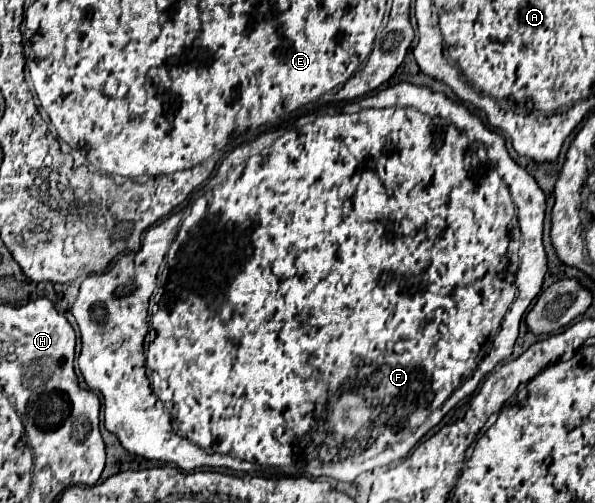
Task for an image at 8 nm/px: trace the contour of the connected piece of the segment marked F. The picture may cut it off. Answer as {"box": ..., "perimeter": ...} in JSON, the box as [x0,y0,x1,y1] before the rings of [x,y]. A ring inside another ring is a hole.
{"box":[71,81,547,482],"perimeter":[[[404,81],[404,82],[399,82],[399,83],[398,83],[398,84],[396,84],[396,85],[393,85],[393,86],[389,86],[389,87],[388,87],[388,88],[387,88],[387,90],[381,90],[381,92],[379,92],[379,94],[373,94],[373,96],[367,96],[367,98],[361,98],[361,100],[355,100],[355,102],[353,102],[353,108],[359,108],[359,110],[357,110],[357,112],[353,112],[353,114],[333,114],[333,116],[331,116],[331,114],[325,114],[325,116],[317,116],[317,118],[315,118],[315,120],[313,120],[313,122],[311,122],[311,124],[305,124],[305,126],[301,126],[301,128],[291,128],[291,130],[287,130],[287,132],[285,132],[285,134],[283,134],[283,132],[284,132],[284,131],[283,131],[283,130],[281,130],[281,129],[279,129],[279,130],[275,130],[275,131],[269,131],[269,132],[265,132],[265,133],[263,133],[263,134],[261,134],[261,135],[259,135],[259,136],[258,136],[258,137],[257,137],[257,138],[256,138],[256,139],[255,139],[255,140],[254,140],[254,141],[252,141],[252,142],[251,142],[251,144],[247,144],[247,146],[237,146],[237,147],[236,147],[236,148],[234,148],[234,149],[233,149],[233,150],[232,150],[232,151],[231,151],[231,152],[230,152],[230,153],[229,153],[229,155],[228,155],[228,156],[227,156],[227,157],[226,157],[226,158],[225,158],[225,159],[224,159],[224,160],[223,160],[223,162],[222,162],[222,164],[221,164],[221,165],[220,165],[220,167],[219,167],[219,169],[218,169],[218,171],[217,171],[217,174],[215,174],[215,176],[213,176],[213,178],[211,178],[211,180],[209,180],[209,182],[207,182],[207,186],[205,186],[205,190],[203,190],[203,194],[201,194],[201,196],[199,196],[199,198],[195,198],[195,202],[193,202],[193,204],[191,204],[191,210],[189,210],[189,214],[187,214],[187,216],[185,216],[185,220],[183,220],[183,222],[181,222],[181,216],[183,216],[183,214],[181,214],[181,212],[177,212],[177,214],[173,214],[173,216],[169,216],[169,218],[165,218],[165,220],[163,220],[163,222],[159,222],[159,224],[157,224],[157,226],[153,226],[153,228],[149,228],[149,230],[147,230],[147,232],[145,232],[145,236],[143,236],[143,242],[141,242],[141,248],[139,248],[139,250],[137,250],[137,252],[131,252],[131,254],[121,254],[121,256],[119,256],[119,258],[117,258],[117,262],[115,262],[115,264],[113,264],[113,266],[109,266],[109,270],[107,270],[107,272],[105,272],[105,274],[91,274],[91,276],[87,276],[87,278],[85,278],[85,280],[83,280],[83,284],[81,284],[81,290],[79,290],[79,296],[77,296],[77,300],[75,300],[75,304],[73,304],[73,310],[71,310],[71,312],[73,312],[73,316],[75,316],[75,320],[77,320],[77,324],[79,324],[79,332],[81,332],[81,344],[83,344],[83,346],[81,346],[81,354],[79,354],[79,370],[81,370],[81,374],[83,374],[83,378],[85,378],[85,382],[87,382],[87,386],[89,386],[89,388],[91,388],[91,390],[99,390],[99,392],[101,392],[101,394],[103,394],[103,400],[105,400],[105,418],[103,418],[103,420],[105,420],[105,428],[107,428],[107,430],[109,430],[109,432],[113,432],[113,434],[115,434],[115,436],[117,436],[117,438],[119,438],[119,442],[121,442],[121,444],[123,444],[123,448],[125,448],[125,450],[129,450],[129,452],[131,452],[131,454],[137,454],[137,456],[143,456],[143,458],[149,458],[149,460],[163,460],[163,462],[169,462],[169,464],[175,464],[175,466],[179,466],[179,468],[181,468],[181,470],[193,470],[193,468],[199,468],[199,466],[213,466],[213,468],[231,468],[231,460],[235,460],[235,458],[241,458],[241,460],[245,460],[245,462],[257,462],[257,464],[265,464],[265,466],[291,466],[291,464],[293,464],[293,466],[297,466],[297,470],[301,470],[301,472],[303,472],[303,474],[311,474],[311,476],[329,476],[329,478],[335,478],[335,480],[343,480],[343,482],[353,482],[353,480],[355,480],[355,478],[357,478],[357,476],[359,476],[359,474],[361,474],[361,472],[367,472],[367,470],[373,470],[373,468],[379,468],[379,466],[387,466],[387,464],[389,464],[389,462],[395,462],[395,460],[401,460],[401,458],[405,458],[405,456],[407,456],[407,452],[409,452],[409,450],[411,450],[411,448],[413,448],[413,446],[415,446],[415,444],[417,444],[417,442],[419,442],[419,440],[421,440],[421,438],[423,438],[423,436],[425,436],[425,434],[427,434],[427,432],[429,432],[429,430],[431,430],[431,428],[433,428],[433,426],[435,426],[435,424],[439,424],[439,420],[441,420],[441,418],[443,418],[443,416],[445,416],[445,414],[447,414],[447,412],[449,412],[449,410],[451,410],[451,409],[453,409],[453,408],[454,408],[454,407],[455,407],[455,406],[456,406],[456,405],[457,405],[457,404],[458,404],[458,403],[459,403],[459,402],[460,402],[460,401],[462,401],[462,400],[463,400],[463,399],[465,399],[465,398],[469,398],[469,397],[470,397],[470,396],[471,396],[471,395],[472,395],[472,394],[473,394],[473,392],[475,392],[475,388],[477,388],[477,386],[479,386],[479,382],[481,382],[481,378],[483,378],[483,376],[487,376],[487,374],[489,374],[489,372],[491,372],[491,370],[493,370],[493,368],[495,368],[495,366],[497,366],[497,364],[499,364],[499,362],[501,362],[501,360],[505,360],[505,358],[509,358],[509,356],[511,356],[511,354],[513,354],[513,344],[515,344],[515,340],[517,340],[517,336],[519,336],[519,324],[521,324],[521,318],[523,318],[523,314],[525,314],[525,310],[527,310],[527,308],[529,308],[529,304],[531,304],[531,300],[533,300],[533,298],[535,298],[535,296],[537,296],[537,294],[539,294],[539,292],[541,292],[541,284],[543,284],[543,278],[545,278],[545,274],[547,274],[547,254],[545,254],[545,246],[543,246],[543,220],[545,220],[545,194],[543,194],[543,190],[541,190],[541,188],[539,188],[539,186],[537,186],[537,182],[535,182],[535,178],[533,178],[533,176],[529,176],[529,174],[527,174],[527,172],[525,172],[525,170],[523,170],[523,168],[521,168],[521,166],[517,166],[517,164],[515,164],[515,162],[513,162],[513,160],[511,160],[511,156],[509,156],[509,154],[507,154],[507,148],[505,148],[505,140],[503,140],[503,136],[499,136],[499,134],[497,134],[497,132],[493,132],[493,130],[489,130],[489,128],[487,128],[487,126],[485,126],[485,124],[483,124],[483,122],[481,122],[481,120],[479,120],[479,118],[477,118],[477,116],[475,116],[475,114],[471,114],[471,112],[469,112],[469,110],[467,110],[467,108],[466,108],[466,107],[465,107],[465,106],[463,106],[463,105],[461,105],[461,104],[460,104],[460,103],[457,103],[457,102],[455,102],[455,101],[453,101],[453,100],[449,100],[449,98],[447,98],[447,96],[445,96],[445,94],[435,94],[435,92],[431,92],[431,90],[427,90],[427,88],[426,88],[426,87],[422,87],[422,86],[418,86],[418,85],[414,85],[414,84],[412,84],[412,83],[409,83],[409,82],[405,82],[405,81]],[[485,148],[487,148],[487,156],[489,156],[489,158],[491,158],[491,160],[493,160],[493,162],[495,162],[495,166],[497,166],[497,168],[499,168],[499,172],[505,172],[505,174],[503,174],[503,177],[502,177],[502,176],[501,176],[501,174],[499,174],[499,173],[498,173],[498,171],[497,171],[497,168],[495,168],[495,166],[493,166],[493,164],[491,164],[491,162],[489,162],[489,158],[487,158],[487,156],[485,156]],[[165,252],[167,252],[167,260],[169,260],[169,268],[161,268],[161,270],[163,270],[163,272],[159,272],[159,270],[160,270],[160,266],[161,266],[161,265],[162,265],[162,264],[163,264],[163,258],[165,258]],[[357,368],[363,368],[363,374],[359,374],[359,372],[355,372],[355,370],[357,370]],[[431,404],[433,404],[433,410],[435,410],[435,408],[439,408],[439,406],[441,406],[441,408],[442,408],[442,410],[441,410],[441,414],[439,414],[439,410],[437,410],[437,414],[433,414],[433,418],[427,418],[427,416],[429,416],[429,406],[431,406]],[[373,422],[375,422],[375,426],[379,426],[379,428],[377,428],[377,430],[379,430],[379,436],[378,436],[378,437],[377,437],[377,438],[373,438],[373,442],[371,442],[371,436],[373,436],[373,428],[371,428],[371,424],[373,424]],[[355,432],[361,432],[361,434],[359,434],[359,436],[361,436],[361,438],[359,438],[359,442],[371,442],[371,444],[369,444],[369,446],[357,446],[357,450],[353,450],[353,434],[355,434]],[[201,446],[203,446],[203,448],[205,448],[205,450],[221,450],[221,454],[227,454],[227,456],[229,456],[229,458],[221,458],[221,454],[213,454],[213,452],[211,452],[211,454],[209,454],[209,452],[205,452],[205,450],[203,450],[203,448],[201,448]]]}

